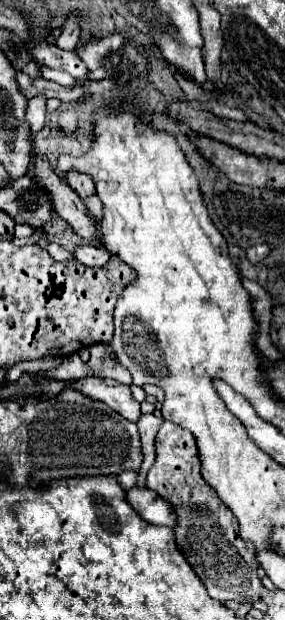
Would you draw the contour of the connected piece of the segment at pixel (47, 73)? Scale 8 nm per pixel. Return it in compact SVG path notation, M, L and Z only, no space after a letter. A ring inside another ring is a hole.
M40 68L40 74L42 74L42 78L58 82L62 86L74 86L76 84L76 78L72 78L68 72L58 72L58 70L52 70L52 68Z

